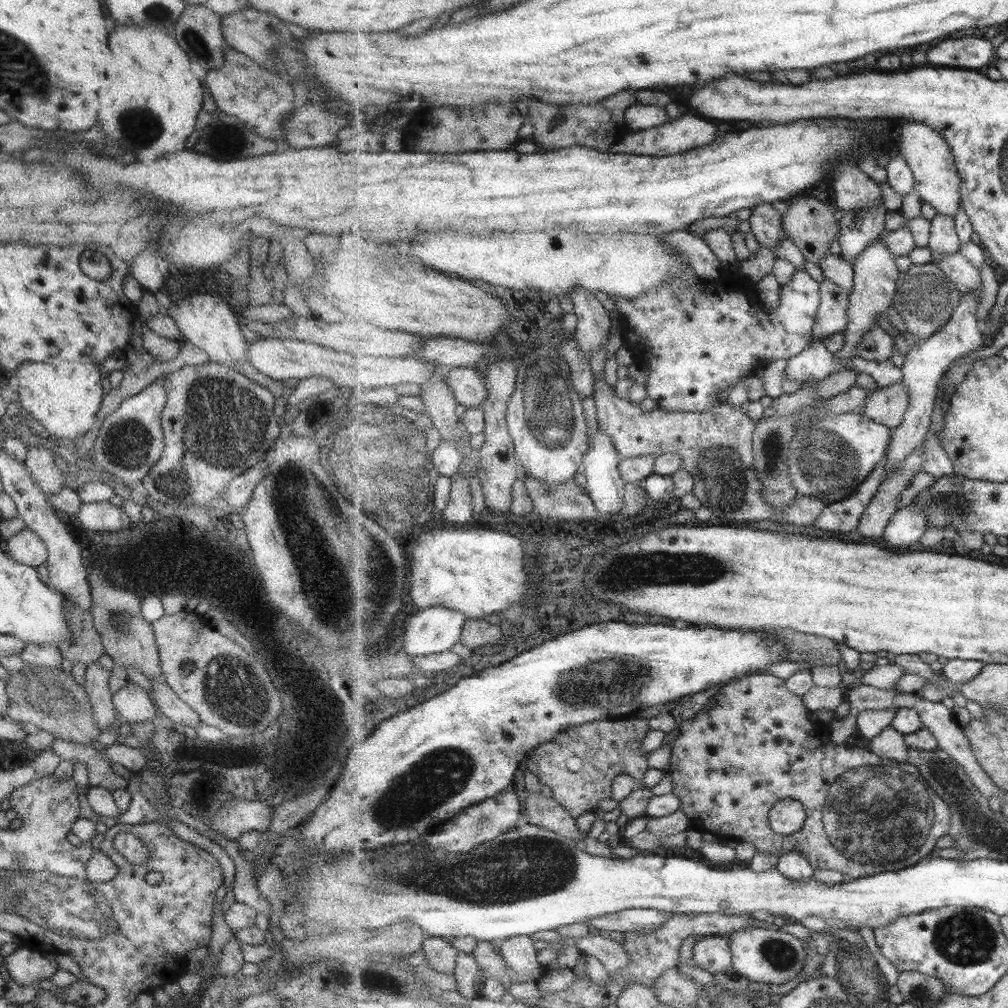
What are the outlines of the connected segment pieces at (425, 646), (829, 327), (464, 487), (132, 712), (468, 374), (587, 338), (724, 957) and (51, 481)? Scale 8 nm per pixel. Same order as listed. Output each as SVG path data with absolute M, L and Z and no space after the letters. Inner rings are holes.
M444 606L420 610L406 626L406 652L412 657L427 657L452 650L463 639L468 619L462 611Z
M823 277L821 293L822 304L815 328L815 338L824 340L827 336L848 329L852 290Z
M454 476L453 491L448 508L442 513L442 518L448 524L458 527L472 522L474 518L474 496L472 486L466 477Z
M127 681L117 693L113 694L115 709L121 714L124 720L132 723L155 721L154 704L146 689L139 684Z
M462 367L452 369L448 373L449 385L454 389L461 404L468 409L483 408L489 390L479 369L476 367Z
M575 288L573 302L574 312L578 315L577 337L583 353L590 359L592 354L610 340L612 316L608 315L607 306L598 300L587 288Z
M726 936L700 938L693 954L697 966L713 974L724 972L734 964L733 950Z
M31 446L28 449L27 457L23 462L27 471L30 472L32 478L41 491L47 496L57 493L63 486L63 476L61 468L54 462L52 458L53 452L42 446Z

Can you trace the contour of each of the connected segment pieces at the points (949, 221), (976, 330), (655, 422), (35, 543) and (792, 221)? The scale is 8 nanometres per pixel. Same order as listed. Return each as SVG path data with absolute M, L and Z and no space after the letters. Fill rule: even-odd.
M940 215L932 220L933 229L930 248L936 254L936 264L939 266L945 254L955 253L960 250L962 240L956 230L956 218L952 215Z
M968 293L956 309L952 321L930 340L921 340L906 355L903 366L904 382L911 390L911 407L906 413L905 421L898 428L893 429L893 440L889 453L889 476L903 467L903 464L909 459L909 454L926 444L930 430L932 430L932 416L936 410L938 394L941 391L940 380L951 369L950 366L962 355L973 353L989 344L986 342L984 334L980 332L978 310L980 310L979 296Z
M598 381L595 384L595 395L598 408L598 421L602 428L614 437L617 447L628 457L640 455L663 455L666 453L678 453L683 459L683 469L689 470L695 478L696 486L694 494L716 514L716 518L728 518L735 522L758 522L772 520L775 508L764 496L765 484L759 477L757 458L755 457L755 434L759 422L754 422L748 415L748 404L735 407L730 402L718 401L705 411L667 411L655 408L644 412L640 403L630 399L620 398L614 385L606 381Z
M24 528L22 532L14 534L7 542L8 556L12 560L34 568L46 563L48 550L46 550L42 539L38 538L32 530Z
M806 195L798 196L788 201L784 213L784 226L787 236L794 239L794 242L802 249L810 262L821 266L821 260L830 253L830 246L834 240L841 238L842 226L840 222L844 211L833 208L816 197Z

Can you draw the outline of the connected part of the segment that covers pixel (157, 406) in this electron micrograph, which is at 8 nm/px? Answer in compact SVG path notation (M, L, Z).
M158 378L134 396L129 396L122 404L107 416L97 432L94 445L93 462L112 473L116 480L126 486L142 480L149 473L150 467L162 456L164 450L164 433L161 414L167 403L167 386Z

